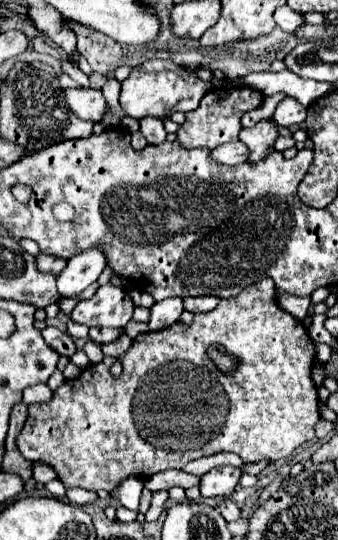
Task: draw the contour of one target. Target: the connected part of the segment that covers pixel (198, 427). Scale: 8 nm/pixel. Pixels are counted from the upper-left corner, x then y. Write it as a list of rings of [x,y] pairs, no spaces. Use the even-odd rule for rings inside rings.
[[[263,278],[257,284],[251,284],[249,288],[245,288],[243,292],[239,292],[239,296],[221,300],[217,304],[217,308],[213,308],[207,314],[195,314],[195,322],[191,326],[183,326],[179,322],[175,322],[169,328],[157,330],[157,332],[145,332],[139,334],[129,352],[121,358],[123,364],[123,372],[121,376],[113,376],[109,370],[115,364],[115,358],[105,356],[103,362],[99,364],[89,364],[87,368],[81,370],[81,374],[73,380],[65,380],[55,392],[53,398],[49,402],[41,402],[41,404],[29,404],[29,414],[27,420],[23,424],[23,430],[17,436],[17,448],[19,452],[29,460],[29,462],[43,462],[55,468],[59,480],[63,482],[65,488],[85,488],[91,492],[99,492],[99,490],[115,490],[119,488],[119,484],[133,476],[139,480],[145,480],[161,470],[167,468],[183,468],[187,462],[201,458],[201,456],[211,456],[217,452],[233,452],[237,456],[241,456],[243,462],[261,462],[261,460],[281,460],[287,458],[289,454],[295,452],[295,448],[299,448],[301,444],[309,442],[315,438],[315,424],[319,422],[319,396],[317,396],[317,386],[311,380],[311,370],[315,366],[315,344],[307,334],[307,328],[303,326],[301,320],[295,320],[289,312],[285,312],[277,300],[275,300],[275,282],[271,278]],[[211,346],[221,346],[225,354],[237,358],[237,370],[233,370],[231,374],[223,374],[215,362],[209,358],[207,350]]]

